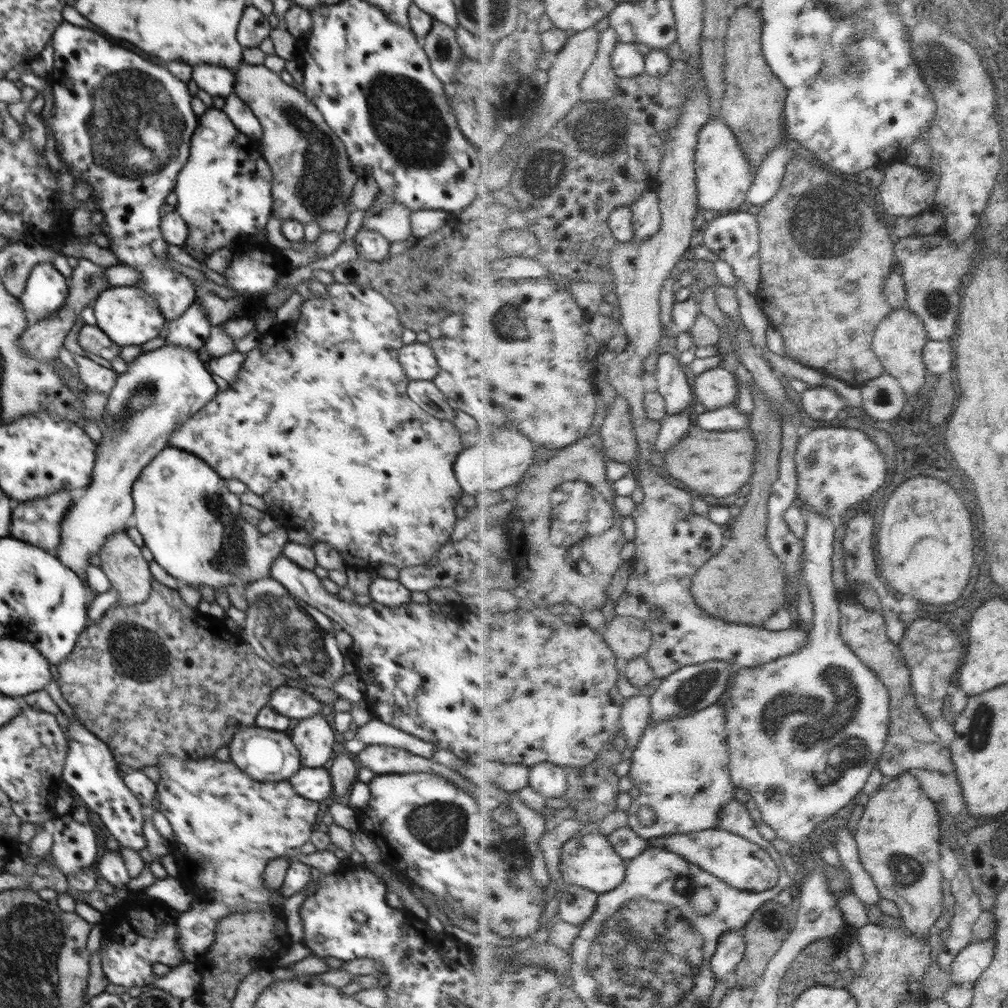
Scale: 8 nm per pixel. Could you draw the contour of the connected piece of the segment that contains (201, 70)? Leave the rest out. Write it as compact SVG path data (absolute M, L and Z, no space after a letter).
M198 64L193 67L192 80L199 89L208 92L212 97L227 97L234 91L235 76L230 70L217 64Z

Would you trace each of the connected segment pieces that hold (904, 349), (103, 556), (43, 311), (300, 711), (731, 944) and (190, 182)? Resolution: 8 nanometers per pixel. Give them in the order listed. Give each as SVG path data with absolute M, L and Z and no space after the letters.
M911 308L894 309L886 318L886 322L882 322L882 328L878 328L878 336L874 342L874 351L885 364L885 370L902 383L908 397L912 397L920 393L924 378L926 378L926 368L922 362L922 348L929 343L928 330L924 330L924 321Z
M124 529L114 531L107 538L97 554L100 557L100 568L110 578L111 590L118 592L115 606L132 606L146 602L152 592L153 576L149 569L149 562L141 554L141 548L130 540Z
M40 262L40 264L34 266L34 269L30 272L24 293L19 297L27 314L28 322L32 322L33 318L38 318L38 321L45 320L65 304L69 294L66 279L50 262Z
M289 685L279 686L270 697L268 704L272 710L286 718L300 720L320 713L323 703L308 691Z
M741 930L726 931L713 960L713 969L716 971L718 981L731 984L734 975L747 953L746 932Z
M214 106L199 116L190 141L190 156L176 177L175 210L186 221L190 234L184 250L196 260L235 242L242 233L258 234L266 228L272 210L270 165L260 152L261 144L236 128L223 109Z

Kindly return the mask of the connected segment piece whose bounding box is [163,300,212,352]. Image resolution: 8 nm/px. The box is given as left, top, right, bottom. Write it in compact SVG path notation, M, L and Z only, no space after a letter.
M196 300L177 320L169 322L164 333L165 345L198 351L206 345L212 324Z

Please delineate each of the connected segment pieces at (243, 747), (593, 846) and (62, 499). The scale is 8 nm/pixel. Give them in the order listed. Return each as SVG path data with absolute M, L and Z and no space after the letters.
M254 725L237 731L229 742L231 762L254 781L270 783L289 780L301 768L301 757L292 739L284 732Z
M590 834L573 837L566 843L562 854L561 866L567 884L578 883L579 886L590 888L601 896L617 890L628 878L629 860L614 847L613 840L608 835Z
M56 491L56 493L42 498L14 503L9 536L54 552L62 542L62 520L68 512L70 504L74 504L75 498L76 493L71 491Z

